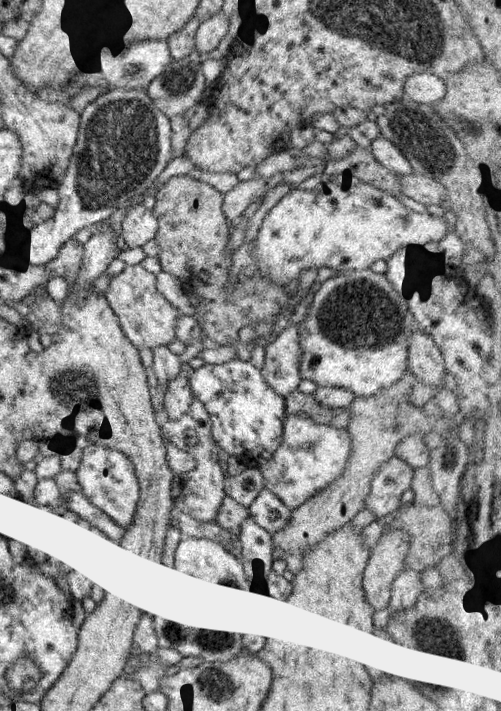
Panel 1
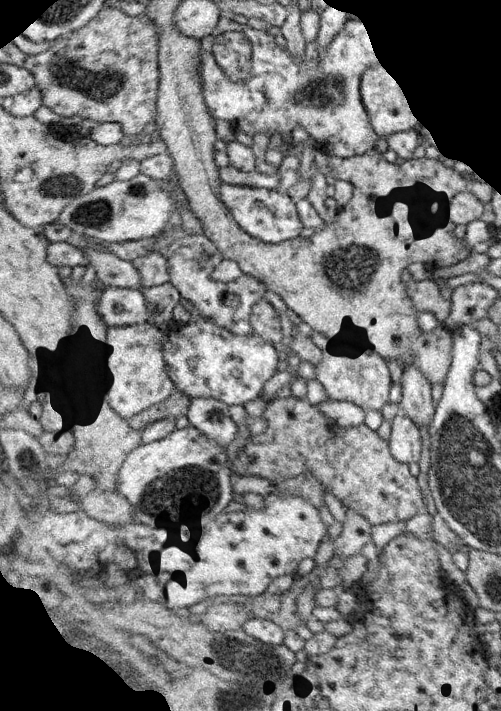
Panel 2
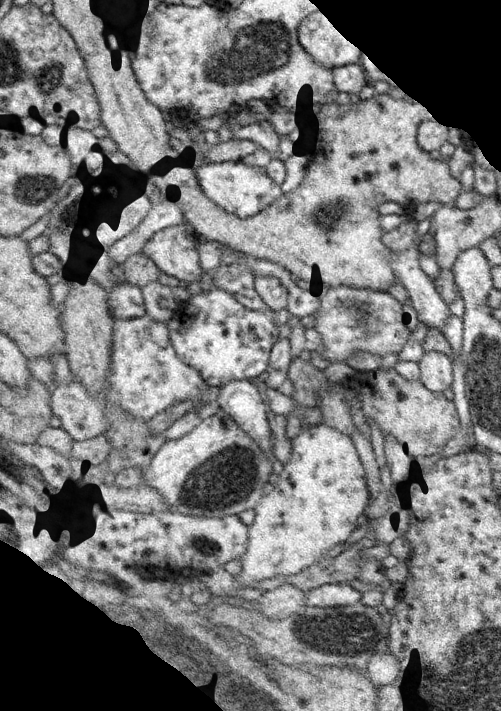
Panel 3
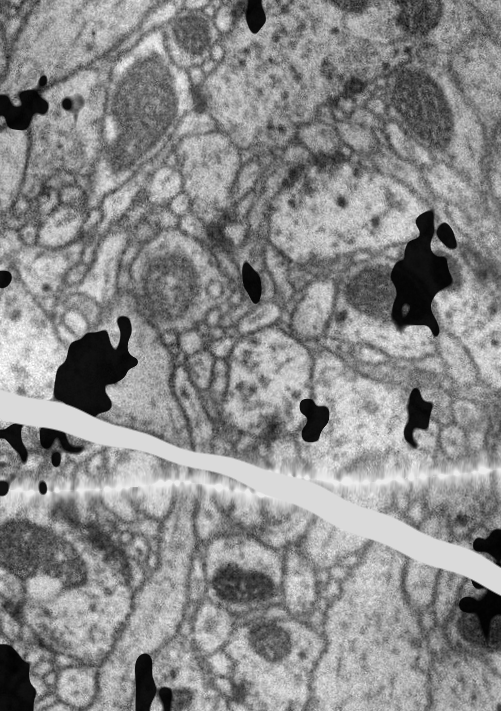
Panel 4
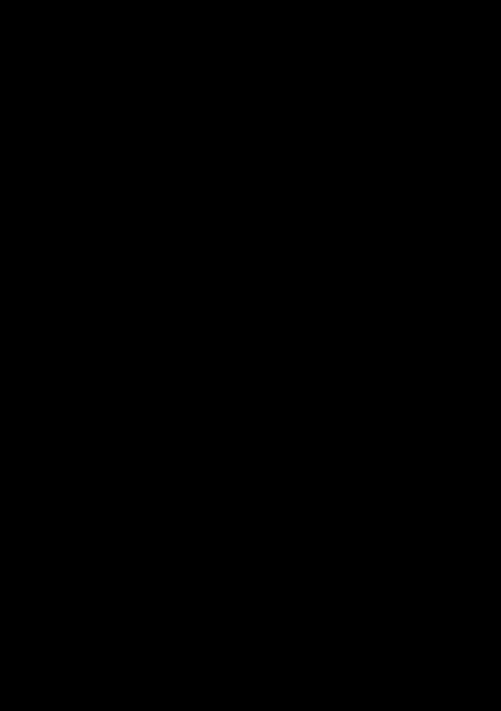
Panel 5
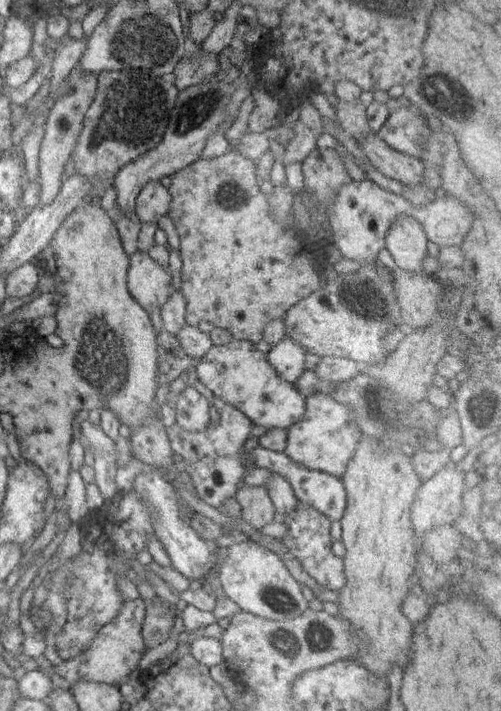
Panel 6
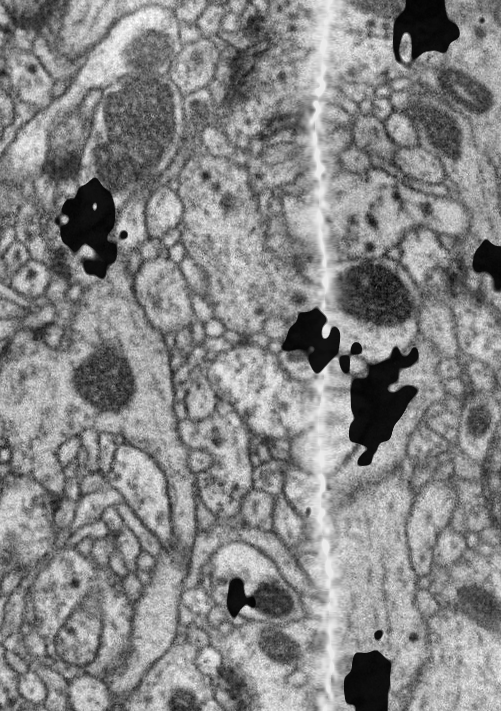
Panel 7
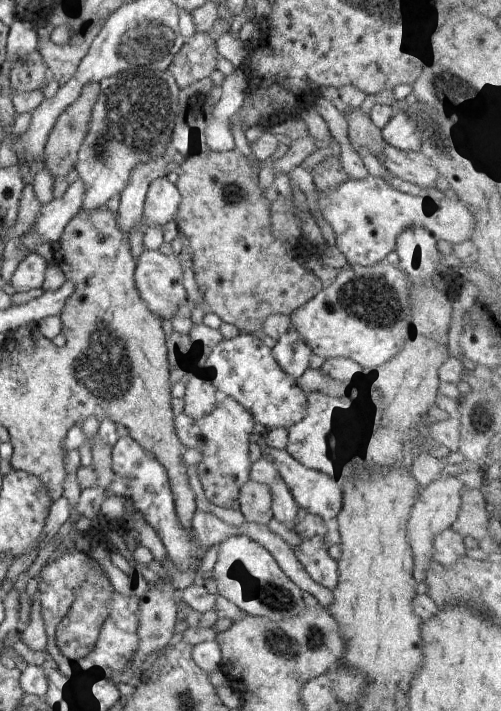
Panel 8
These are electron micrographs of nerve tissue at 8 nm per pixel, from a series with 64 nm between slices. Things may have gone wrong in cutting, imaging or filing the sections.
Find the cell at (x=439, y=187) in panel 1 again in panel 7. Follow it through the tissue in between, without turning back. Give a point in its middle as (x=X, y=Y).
(x=413, y=161)

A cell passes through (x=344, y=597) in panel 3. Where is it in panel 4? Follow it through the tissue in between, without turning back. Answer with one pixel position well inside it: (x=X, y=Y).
(x=399, y=140)

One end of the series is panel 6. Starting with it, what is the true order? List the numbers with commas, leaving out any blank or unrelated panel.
6, 8, 7, 2, 1, 3, 4

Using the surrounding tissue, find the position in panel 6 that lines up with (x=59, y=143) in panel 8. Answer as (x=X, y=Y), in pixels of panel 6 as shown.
(x=54, y=140)

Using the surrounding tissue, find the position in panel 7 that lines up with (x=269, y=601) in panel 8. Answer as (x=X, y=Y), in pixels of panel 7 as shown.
(x=269, y=608)

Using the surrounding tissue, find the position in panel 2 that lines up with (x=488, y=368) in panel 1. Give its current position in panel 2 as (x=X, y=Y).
(x=44, y=543)

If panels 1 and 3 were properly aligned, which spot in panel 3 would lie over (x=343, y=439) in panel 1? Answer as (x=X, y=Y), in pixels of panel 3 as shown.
(x=146, y=408)

